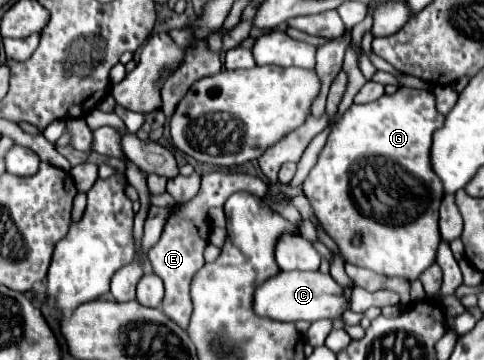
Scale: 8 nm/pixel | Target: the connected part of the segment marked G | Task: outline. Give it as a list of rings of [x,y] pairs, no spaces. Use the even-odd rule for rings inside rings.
[[[401,86],[395,94],[383,94],[375,102],[353,104],[339,124],[331,130],[317,164],[303,182],[303,192],[309,198],[325,232],[337,242],[343,258],[349,264],[369,268],[385,276],[401,276],[417,280],[419,274],[435,264],[439,236],[439,204],[443,198],[441,180],[429,170],[431,136],[443,124],[445,116],[435,110],[431,90]]]

